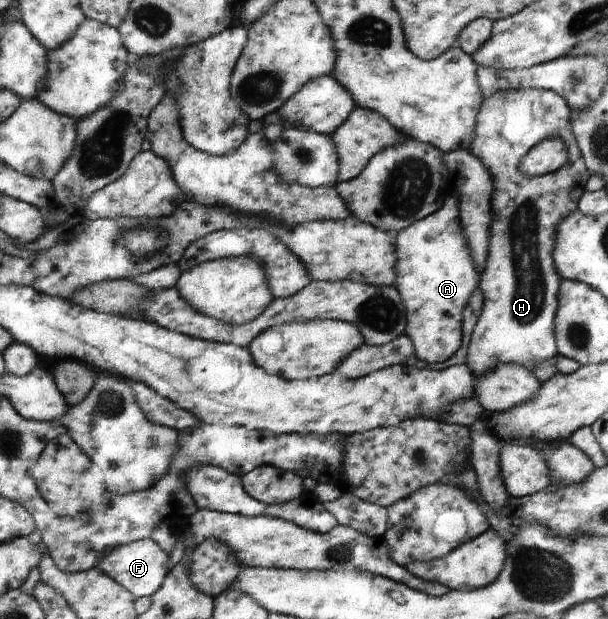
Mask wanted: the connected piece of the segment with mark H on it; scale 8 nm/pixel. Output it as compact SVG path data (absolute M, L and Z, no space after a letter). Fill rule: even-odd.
M521 88L497 91L483 100L476 117L475 137L470 152L482 160L483 165L494 174L498 192L494 195L494 223L491 225L490 249L487 253L485 268L481 271L479 288L483 297L483 311L473 328L467 352L467 365L477 380L483 373L495 369L503 363L521 365L531 370L541 361L549 361L557 356L557 335L555 334L555 312L558 311L559 287L562 277L555 267L555 237L558 236L559 223L578 209L579 198L586 190L590 180L590 170L583 161L571 131L571 108L564 97L544 89ZM559 137L568 143L567 163L555 173L529 177L519 171L523 157L539 141Z

